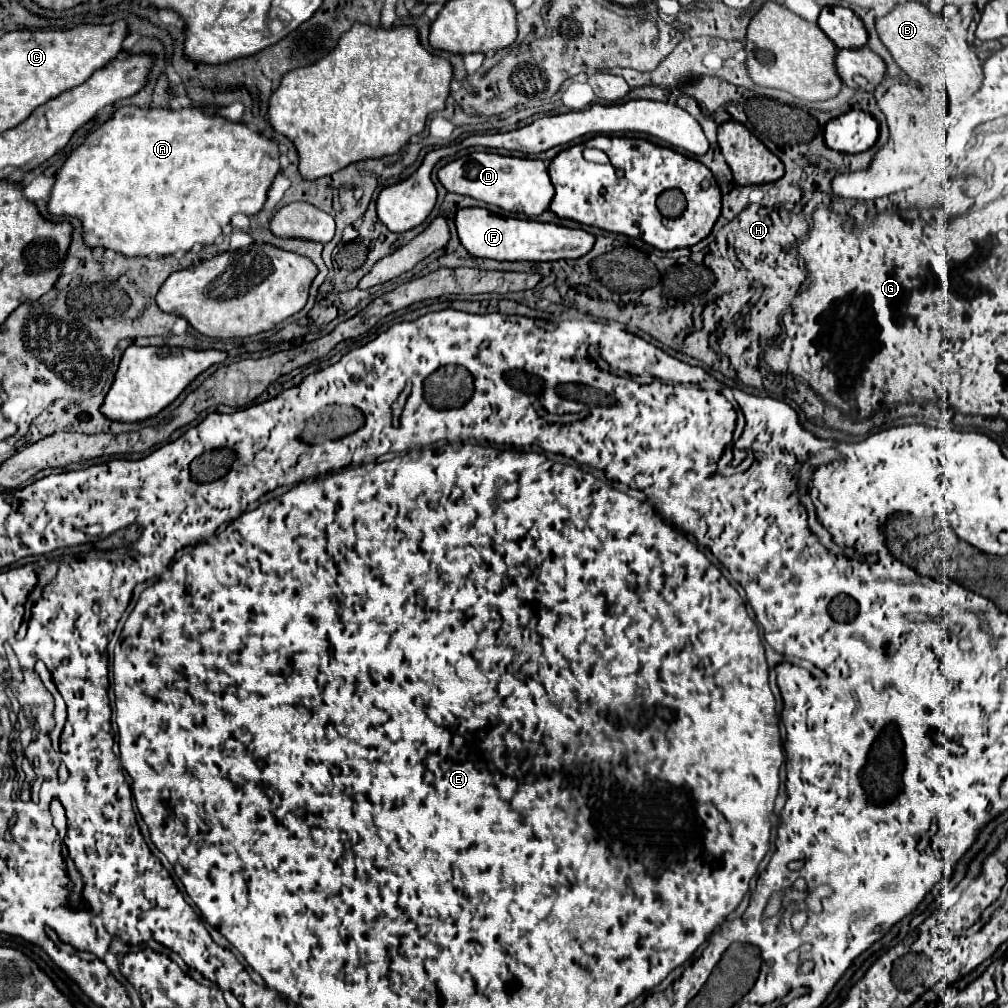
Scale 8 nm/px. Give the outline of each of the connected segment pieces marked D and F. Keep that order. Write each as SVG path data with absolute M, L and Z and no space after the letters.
M470 153L446 163L438 171L438 179L450 193L468 195L478 201L498 205L510 213L522 213L526 217L538 217L540 213L544 213L554 197L554 187L546 163L542 159L532 159L532 157Z
M468 207L456 213L456 229L462 245L472 257L496 261L560 261L588 255L596 243L594 235L582 229L566 229L554 223L498 217L482 207Z

